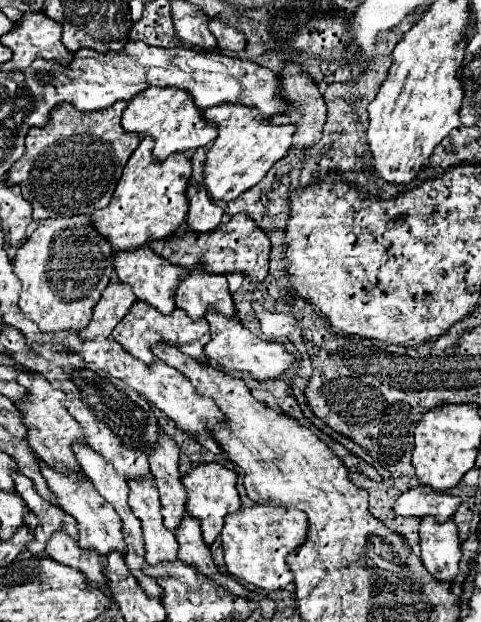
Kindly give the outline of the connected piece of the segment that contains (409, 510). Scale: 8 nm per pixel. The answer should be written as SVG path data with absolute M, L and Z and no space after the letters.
M418 485L414 489L404 491L396 499L394 511L396 511L396 515L420 517L420 519L426 515L432 515L436 521L444 523L444 521L452 519L458 505L460 505L460 497L452 497L448 493L438 493L432 487Z

